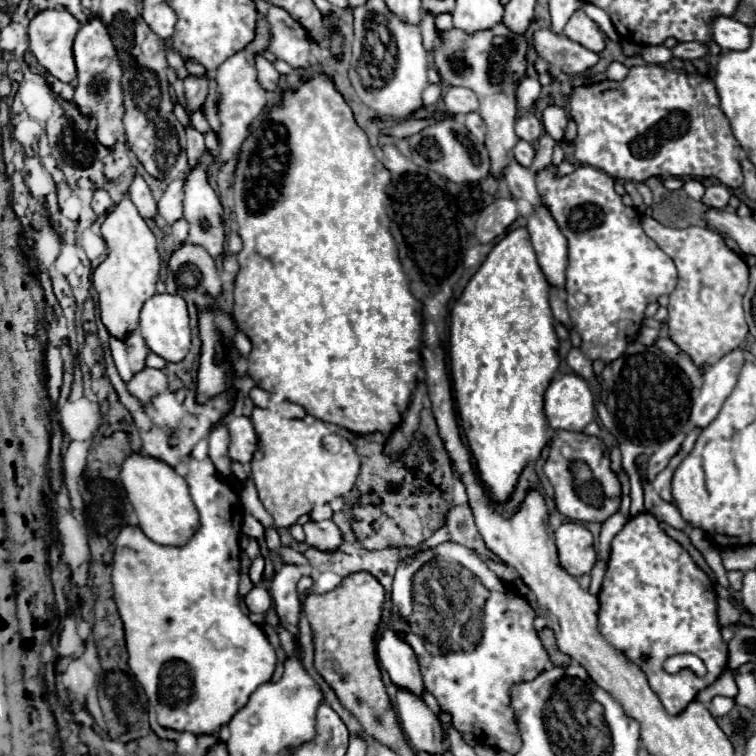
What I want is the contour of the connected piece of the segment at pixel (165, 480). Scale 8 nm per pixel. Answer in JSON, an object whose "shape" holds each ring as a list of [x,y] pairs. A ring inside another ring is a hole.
{"shape":[[[133,452],[121,466],[121,482],[139,518],[139,528],[153,542],[179,546],[191,538],[191,532],[195,532],[195,528],[199,526],[199,516],[191,502],[185,478],[179,476],[173,466],[159,458]]]}

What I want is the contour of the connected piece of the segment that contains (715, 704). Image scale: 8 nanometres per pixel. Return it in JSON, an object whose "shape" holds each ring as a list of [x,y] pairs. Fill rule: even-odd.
{"shape":[[[715,696],[709,704],[709,712],[719,718],[719,716],[725,716],[729,714],[729,710],[735,706],[735,700],[733,698],[725,698],[725,696]]]}

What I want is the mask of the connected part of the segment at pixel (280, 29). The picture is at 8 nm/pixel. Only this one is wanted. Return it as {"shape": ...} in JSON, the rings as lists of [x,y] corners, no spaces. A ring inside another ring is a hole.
{"shape":[[[271,6],[265,14],[269,26],[271,26],[271,42],[269,50],[287,64],[295,68],[307,68],[309,66],[309,34],[307,30],[293,20],[283,8]]]}

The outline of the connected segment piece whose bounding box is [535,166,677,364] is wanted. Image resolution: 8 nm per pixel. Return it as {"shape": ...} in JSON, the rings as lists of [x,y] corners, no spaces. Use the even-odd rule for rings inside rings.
{"shape":[[[555,166],[535,176],[541,200],[551,210],[569,242],[567,310],[581,336],[581,352],[591,360],[617,360],[639,334],[645,308],[659,296],[669,296],[677,286],[673,260],[643,232],[635,208],[623,204],[613,190],[615,180],[593,166],[579,166],[567,176],[555,176]]]}

